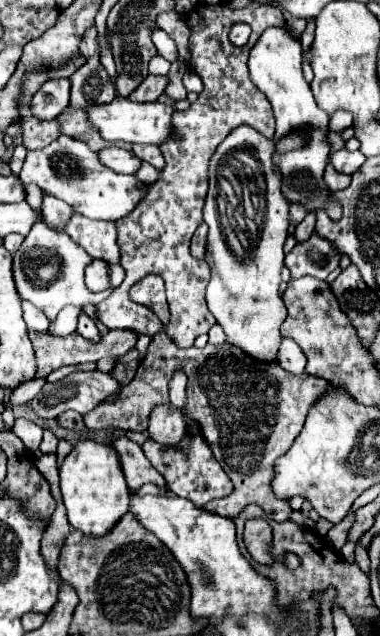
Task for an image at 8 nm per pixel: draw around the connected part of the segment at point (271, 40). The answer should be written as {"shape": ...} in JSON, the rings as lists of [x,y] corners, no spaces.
{"shape":[[[267,29],[257,45],[251,49],[249,55],[249,73],[253,83],[267,95],[269,103],[273,105],[275,113],[275,135],[273,141],[279,141],[293,131],[305,131],[305,145],[295,151],[287,153],[275,153],[275,169],[281,173],[283,179],[283,197],[289,205],[297,203],[307,209],[307,213],[325,211],[329,219],[339,221],[343,215],[343,209],[339,207],[339,201],[333,197],[333,191],[323,181],[325,167],[329,165],[329,153],[331,147],[327,143],[329,135],[329,115],[321,111],[313,99],[311,87],[307,85],[303,71],[301,71],[301,43],[295,41],[287,31],[283,29]]]}

